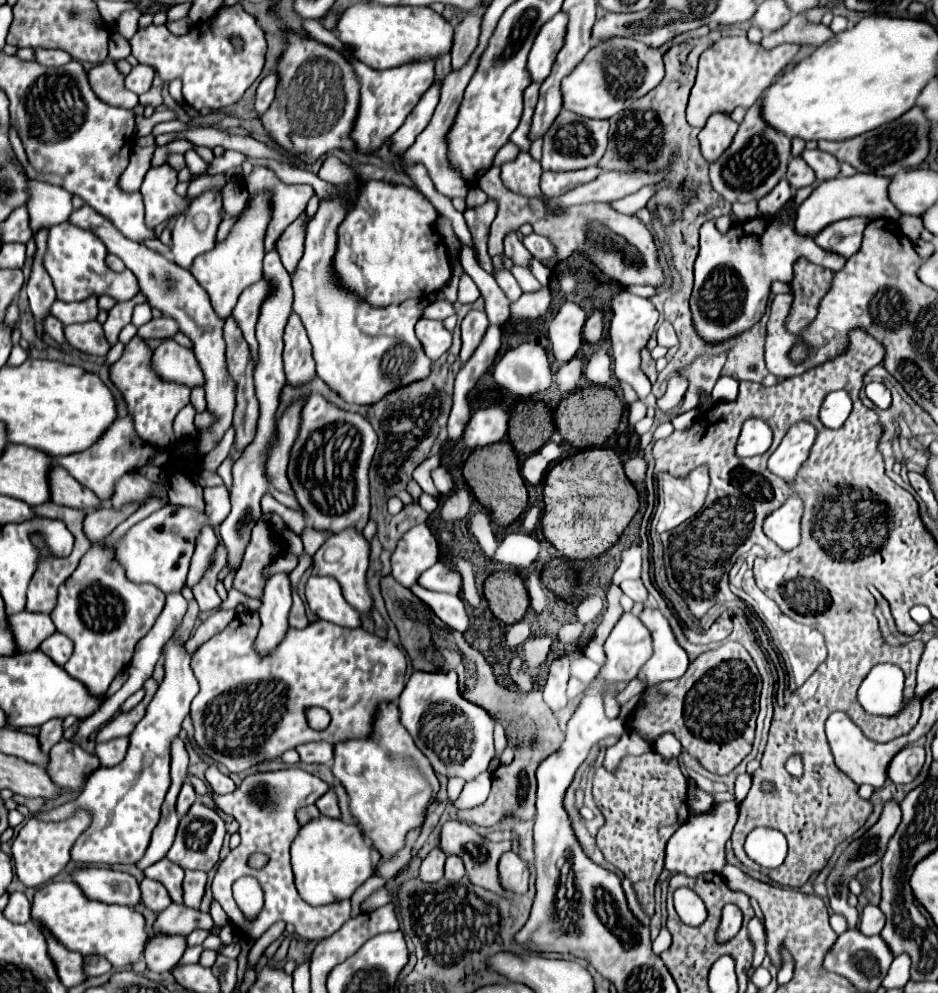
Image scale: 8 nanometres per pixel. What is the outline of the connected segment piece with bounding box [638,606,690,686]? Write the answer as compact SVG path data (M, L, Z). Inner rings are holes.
M644 608L640 612L640 620L646 624L654 638L654 654L640 670L638 678L644 680L646 686L660 684L664 680L680 678L690 664L686 650L678 644L670 622L662 616L658 608Z

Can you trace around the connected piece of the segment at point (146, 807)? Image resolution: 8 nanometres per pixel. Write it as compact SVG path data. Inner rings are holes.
M174 634L164 644L164 680L158 686L152 702L146 708L146 716L138 722L130 734L130 748L126 758L112 768L98 768L84 786L80 796L47 812L32 813L25 805L17 810L25 816L45 822L60 822L70 818L76 810L88 810L92 822L84 834L78 836L72 848L72 860L82 864L136 864L148 844L150 834L160 818L160 806L170 788L170 742L180 732L184 716L190 712L190 704L198 694L198 680L190 666L190 654L184 642Z

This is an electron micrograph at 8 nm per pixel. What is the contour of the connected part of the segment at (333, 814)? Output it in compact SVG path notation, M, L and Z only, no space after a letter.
M330 788L318 802L316 802L320 814L328 816L328 818L340 818L340 806L338 806L338 796L336 792Z

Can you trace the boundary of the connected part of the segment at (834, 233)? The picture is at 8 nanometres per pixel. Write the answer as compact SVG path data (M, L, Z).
M866 218L838 220L836 224L824 228L820 236L816 236L816 244L820 244L820 248L826 252L834 252L844 258L850 258L856 250L860 250L862 232L866 224L868 224Z

